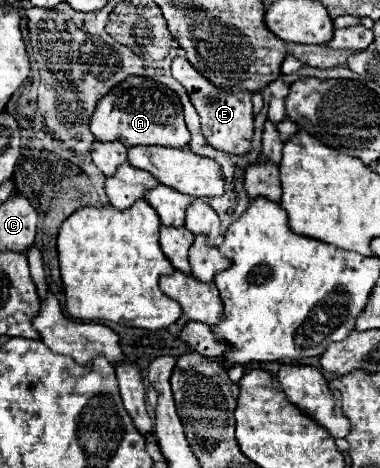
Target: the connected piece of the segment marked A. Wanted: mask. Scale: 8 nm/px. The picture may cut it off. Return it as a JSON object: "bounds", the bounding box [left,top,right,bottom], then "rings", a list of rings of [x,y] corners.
{"bounds":[89,76,191,148],"rings":[[[129,76],[123,84],[117,84],[97,104],[89,126],[97,140],[101,142],[119,140],[125,146],[157,144],[157,146],[185,148],[191,140],[191,134],[183,120],[183,106],[179,96],[171,88],[141,76]]]}

